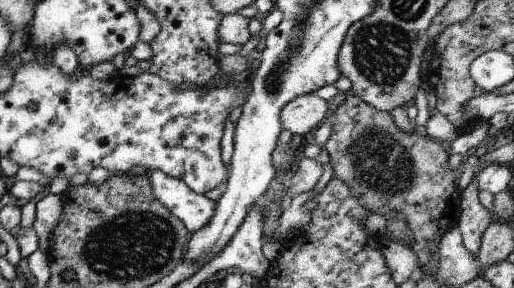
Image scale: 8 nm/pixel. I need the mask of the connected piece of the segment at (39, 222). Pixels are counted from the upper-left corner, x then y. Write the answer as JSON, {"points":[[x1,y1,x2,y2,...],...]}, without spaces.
{"points":[[49,193,35,204,35,216,32,228,36,230,39,248,45,253,48,240,54,226,58,224,62,214,62,202,59,195]]}

